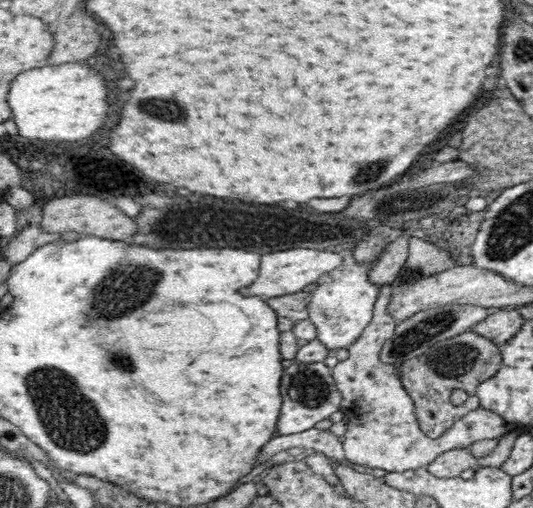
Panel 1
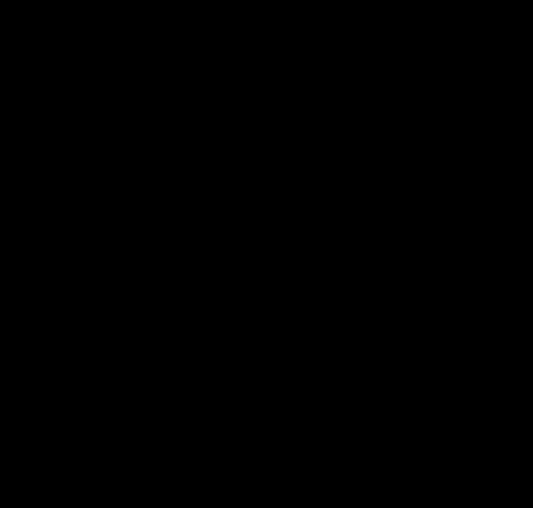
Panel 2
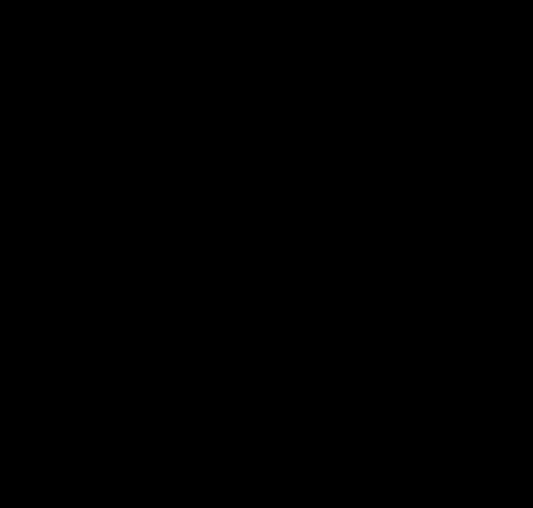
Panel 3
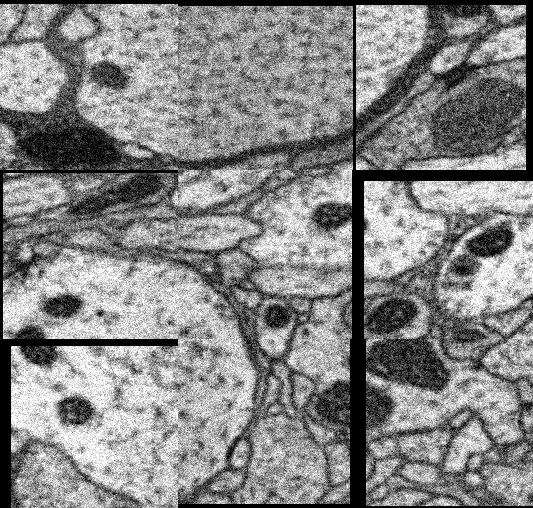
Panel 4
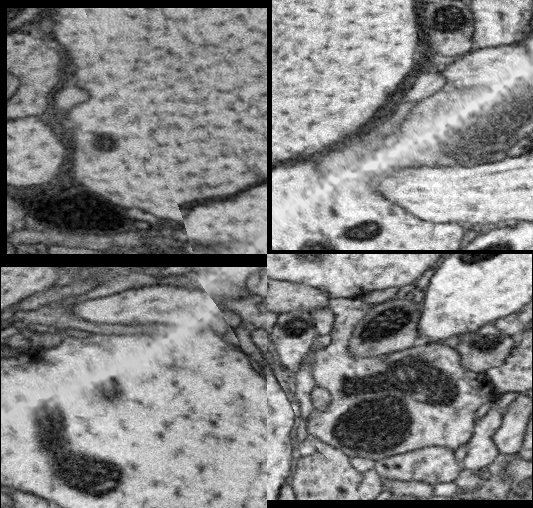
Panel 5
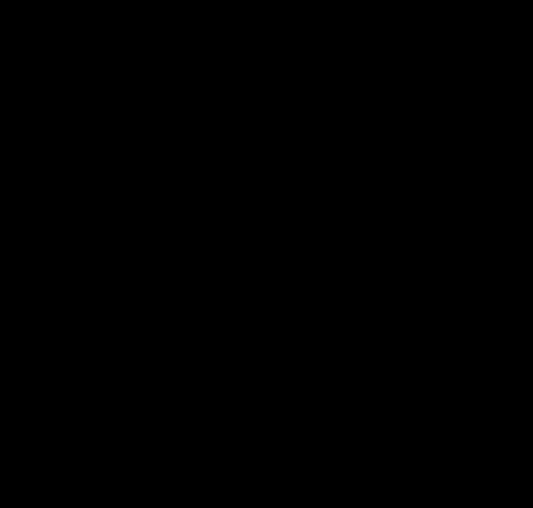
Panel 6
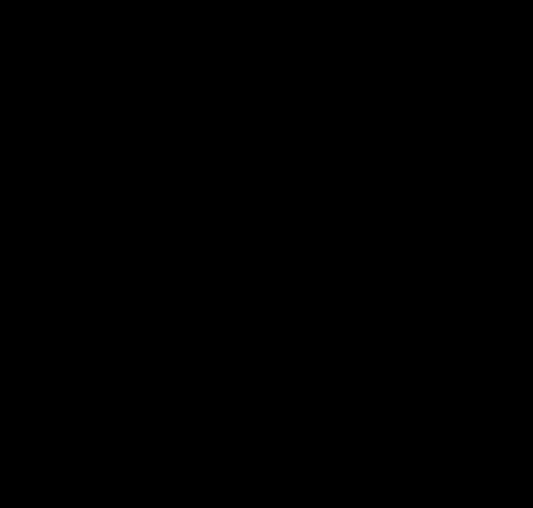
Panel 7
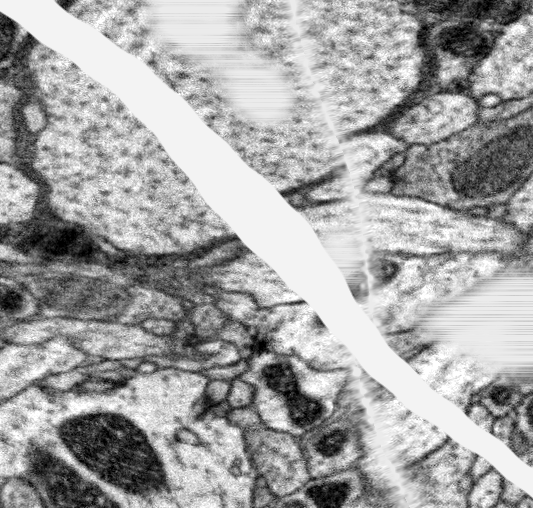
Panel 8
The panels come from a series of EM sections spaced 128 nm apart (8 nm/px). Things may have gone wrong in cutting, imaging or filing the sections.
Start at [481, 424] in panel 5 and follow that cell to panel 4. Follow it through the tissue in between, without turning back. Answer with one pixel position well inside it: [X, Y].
[470, 439]

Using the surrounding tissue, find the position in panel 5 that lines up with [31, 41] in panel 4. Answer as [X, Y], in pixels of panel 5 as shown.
[38, 111]

